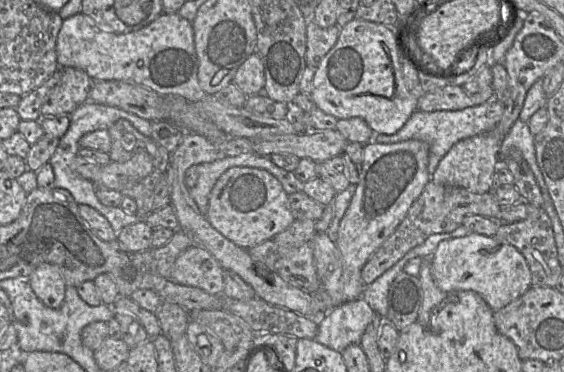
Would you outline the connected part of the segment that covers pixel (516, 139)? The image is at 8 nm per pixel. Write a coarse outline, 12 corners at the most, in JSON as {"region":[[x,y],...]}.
{"region":[[519,119],[503,139],[498,160],[520,152],[538,185],[546,187],[536,162],[534,135]]}

